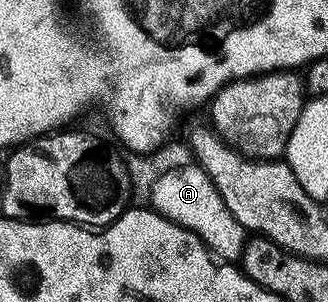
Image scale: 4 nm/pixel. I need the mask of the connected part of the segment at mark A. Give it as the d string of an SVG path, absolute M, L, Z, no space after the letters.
M191 164L164 171L150 186L149 205L160 216L172 220L180 228L188 228L188 232L195 234L215 259L231 264L241 259L248 241L247 231L242 229L240 220L228 212L228 204L224 204L220 192L216 192L216 184L212 184L201 166Z

